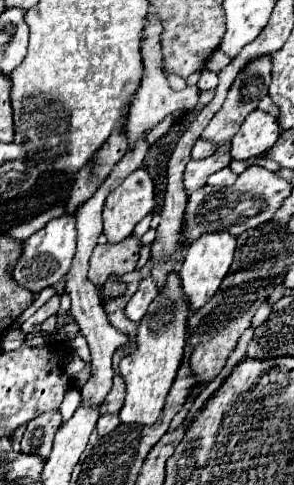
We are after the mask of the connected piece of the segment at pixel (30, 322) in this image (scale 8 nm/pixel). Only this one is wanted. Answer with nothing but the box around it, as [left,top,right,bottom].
[21,295,59,335]

